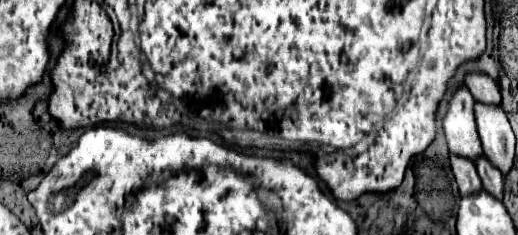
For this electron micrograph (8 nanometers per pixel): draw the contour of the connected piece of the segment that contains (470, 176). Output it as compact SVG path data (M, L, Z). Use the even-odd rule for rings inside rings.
M452 155L450 157L450 165L452 165L452 173L454 173L456 181L458 181L460 195L474 195L476 191L482 189L480 175L476 173L476 167L474 167L472 161Z

